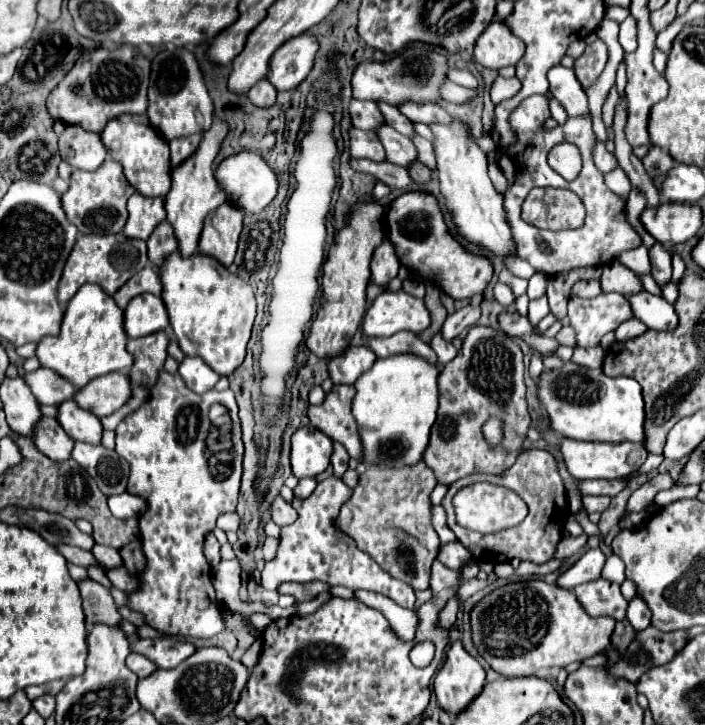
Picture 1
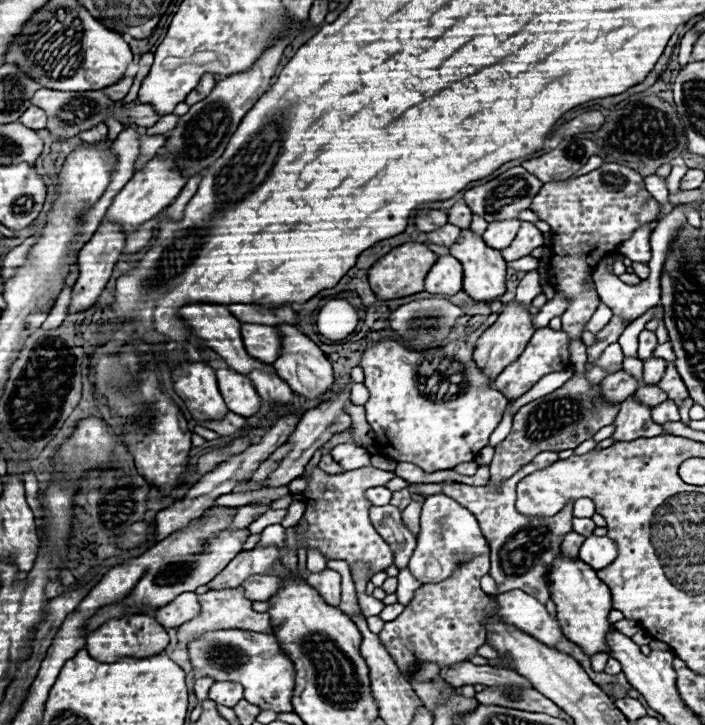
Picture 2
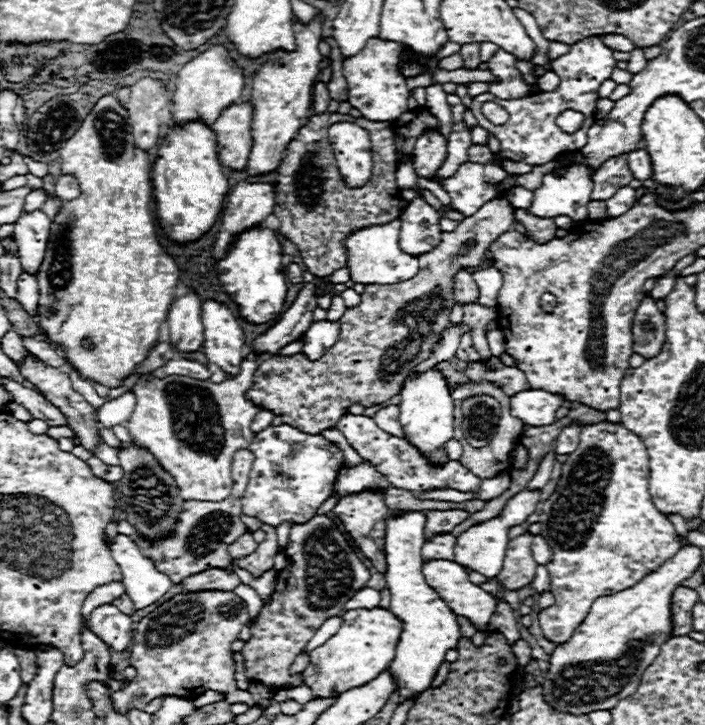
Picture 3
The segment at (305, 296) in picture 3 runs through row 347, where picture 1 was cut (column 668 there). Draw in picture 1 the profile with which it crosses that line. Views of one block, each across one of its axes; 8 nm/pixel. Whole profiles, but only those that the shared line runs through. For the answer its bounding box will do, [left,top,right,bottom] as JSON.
[650,244,672,286]

